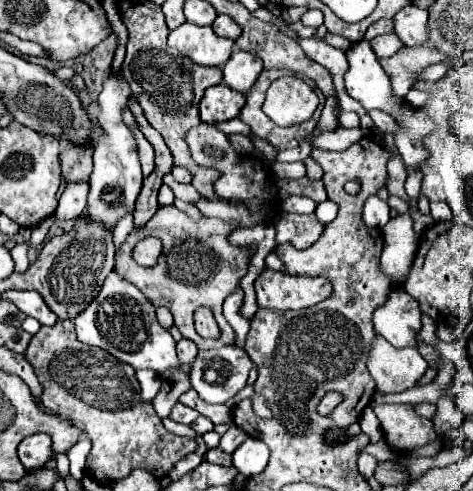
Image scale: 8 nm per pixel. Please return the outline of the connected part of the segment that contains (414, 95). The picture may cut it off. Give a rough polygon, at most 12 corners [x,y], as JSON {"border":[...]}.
{"border":[[412,89],[404,97],[408,106],[424,105],[430,94]]}

